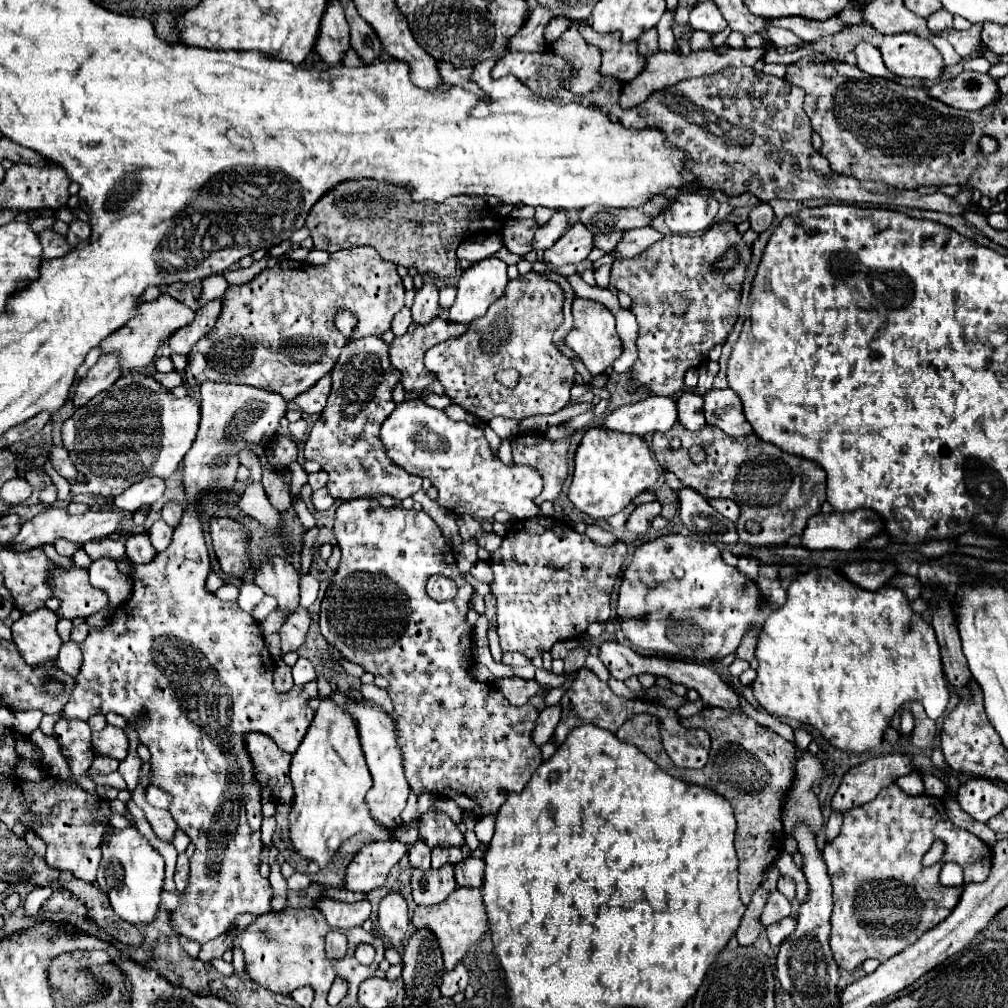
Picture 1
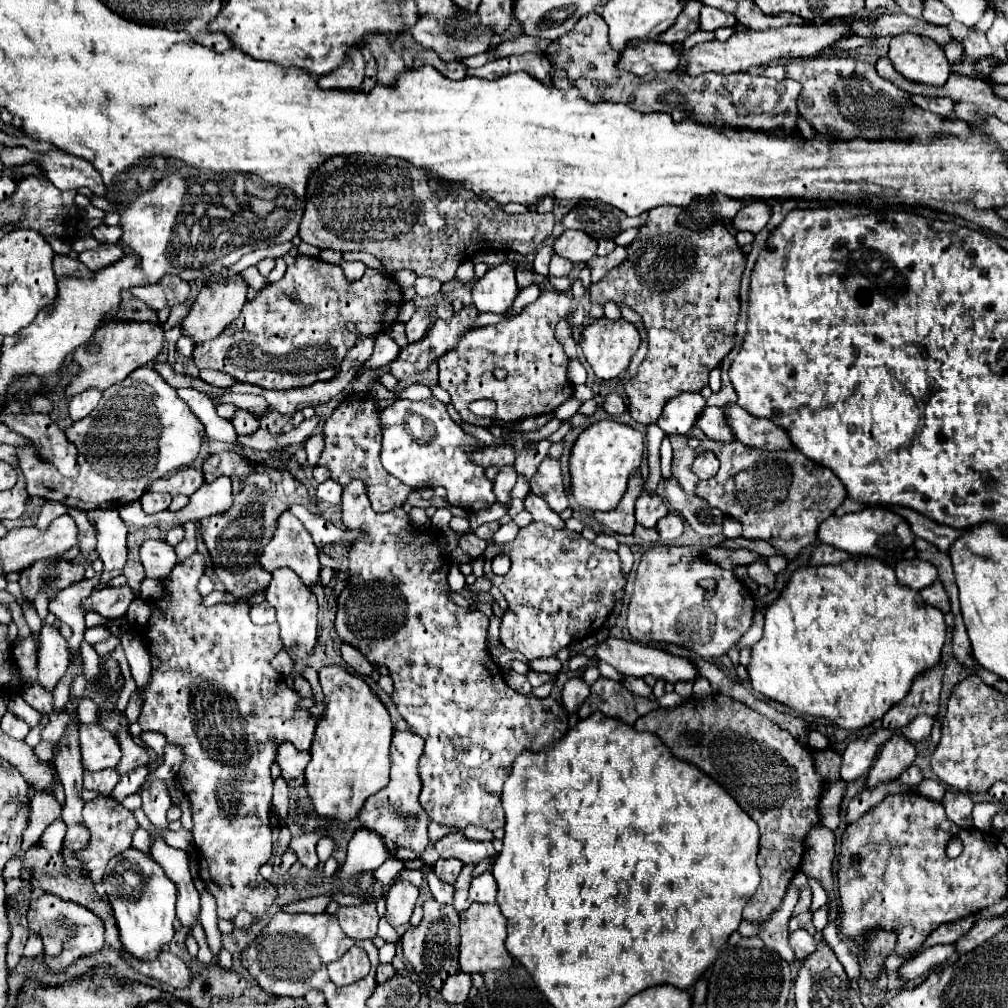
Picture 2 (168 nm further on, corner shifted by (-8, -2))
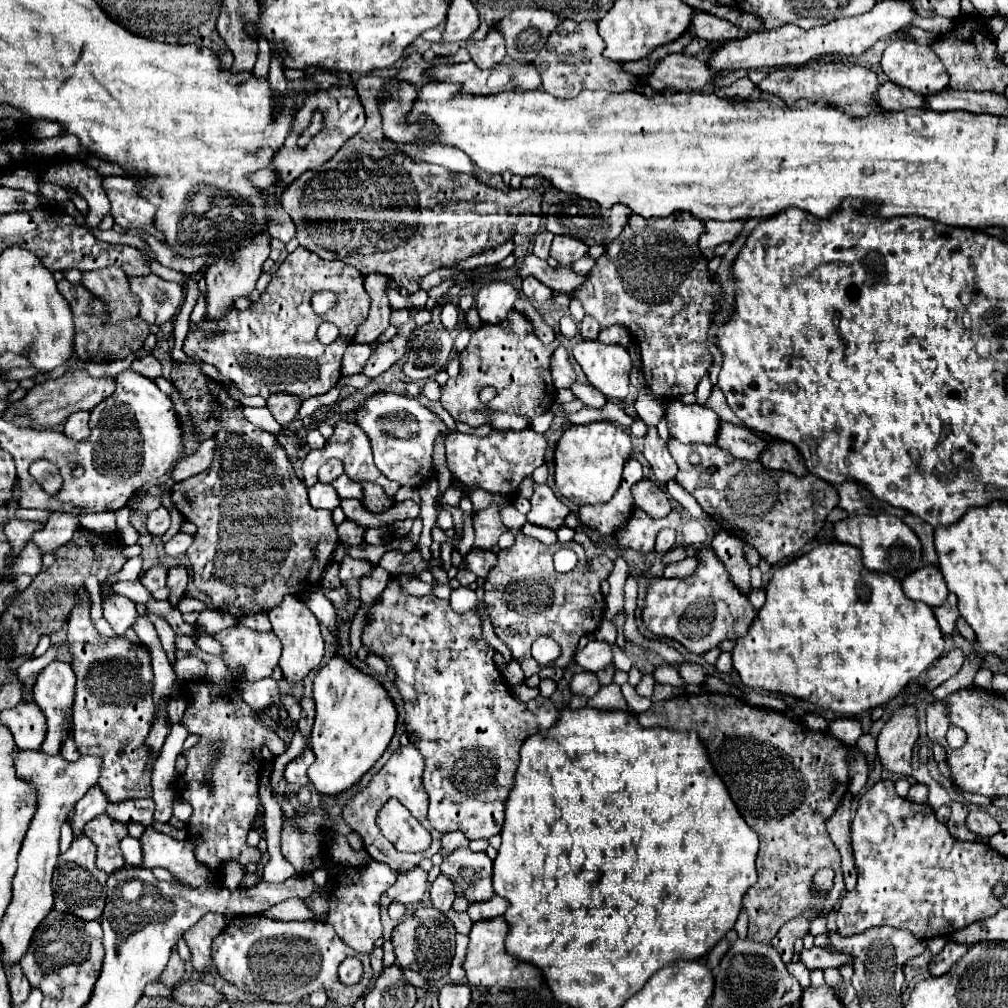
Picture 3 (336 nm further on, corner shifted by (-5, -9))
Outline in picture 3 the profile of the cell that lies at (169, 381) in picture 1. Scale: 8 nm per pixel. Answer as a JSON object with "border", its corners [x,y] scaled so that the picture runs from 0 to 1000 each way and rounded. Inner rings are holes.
{"border":[[[243,403],[243,415],[253,421],[253,423],[259,423],[261,427],[269,429],[269,431],[277,431],[281,427],[279,421],[275,421],[275,417],[271,415],[271,411],[267,409],[267,405],[247,405]]]}

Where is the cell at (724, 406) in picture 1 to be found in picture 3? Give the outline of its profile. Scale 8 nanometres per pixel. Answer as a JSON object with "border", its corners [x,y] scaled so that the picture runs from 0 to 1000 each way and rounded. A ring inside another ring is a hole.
{"border":[[[775,437],[765,438],[763,444],[757,446],[755,460],[759,460],[759,464],[765,464],[765,466],[787,468],[789,472],[799,472],[799,468],[801,468],[799,456],[791,448],[791,444],[787,440],[775,438]]]}

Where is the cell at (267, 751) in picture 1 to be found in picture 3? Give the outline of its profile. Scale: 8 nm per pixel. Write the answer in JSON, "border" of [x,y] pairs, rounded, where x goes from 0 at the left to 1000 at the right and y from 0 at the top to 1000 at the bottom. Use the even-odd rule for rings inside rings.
{"border":[[[303,740],[303,744],[285,758],[285,762],[283,762],[285,776],[289,776],[289,778],[305,778],[307,776],[305,762],[311,758],[311,754],[313,754],[313,750],[311,750],[309,742]]]}

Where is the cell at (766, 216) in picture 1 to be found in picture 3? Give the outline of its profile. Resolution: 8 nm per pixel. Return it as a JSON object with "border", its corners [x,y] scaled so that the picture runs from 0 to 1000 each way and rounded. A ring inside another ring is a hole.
{"border":[[[701,218],[699,220],[699,230],[693,236],[693,246],[695,250],[709,246],[717,240],[725,240],[737,226],[737,218],[727,218],[727,220],[713,220],[713,218]]]}

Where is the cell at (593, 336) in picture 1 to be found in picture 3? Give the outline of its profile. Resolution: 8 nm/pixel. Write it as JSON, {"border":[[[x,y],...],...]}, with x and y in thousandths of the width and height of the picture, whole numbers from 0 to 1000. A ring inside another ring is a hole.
{"border":[[[576,337],[568,355],[578,365],[584,381],[602,397],[620,397],[624,391],[626,355],[618,343],[602,343],[594,337]]]}

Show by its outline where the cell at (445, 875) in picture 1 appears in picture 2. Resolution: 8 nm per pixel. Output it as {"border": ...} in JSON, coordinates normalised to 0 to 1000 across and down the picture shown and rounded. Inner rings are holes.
{"border":[[[425,892],[419,896],[421,912],[415,920],[409,920],[399,928],[399,939],[401,939],[401,951],[409,957],[411,965],[415,967],[417,975],[437,983],[440,973],[454,965],[454,904],[448,898],[437,898],[431,892]]]}

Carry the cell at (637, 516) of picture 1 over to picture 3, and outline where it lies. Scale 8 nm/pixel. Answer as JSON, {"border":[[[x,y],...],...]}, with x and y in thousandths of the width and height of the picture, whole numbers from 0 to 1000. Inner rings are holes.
{"border":[[[634,476],[628,484],[628,494],[630,494],[630,500],[640,506],[644,512],[648,514],[658,514],[666,508],[666,500],[664,500],[664,494],[662,490],[658,488],[658,484],[652,484],[652,480],[648,480],[648,476]]]}

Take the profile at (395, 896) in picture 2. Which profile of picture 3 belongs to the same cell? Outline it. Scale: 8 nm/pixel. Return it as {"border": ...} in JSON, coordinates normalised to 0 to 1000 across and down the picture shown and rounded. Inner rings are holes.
{"border":[[[410,861],[394,869],[394,875],[386,881],[384,889],[390,895],[412,897],[412,895],[418,895],[422,883],[424,883],[424,865],[418,861]]]}

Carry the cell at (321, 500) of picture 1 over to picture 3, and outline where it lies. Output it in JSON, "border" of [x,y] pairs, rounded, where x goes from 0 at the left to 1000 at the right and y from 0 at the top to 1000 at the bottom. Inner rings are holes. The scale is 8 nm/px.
{"border":[[[314,480],[311,484],[307,484],[307,500],[311,504],[322,504],[322,506],[330,506],[336,502],[336,492],[334,488],[326,482],[326,480]]]}

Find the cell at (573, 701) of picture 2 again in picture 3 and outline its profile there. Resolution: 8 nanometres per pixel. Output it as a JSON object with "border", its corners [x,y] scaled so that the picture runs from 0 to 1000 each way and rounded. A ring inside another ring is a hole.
{"border":[[[574,667],[566,675],[566,687],[568,688],[578,688],[578,690],[586,692],[594,687],[594,683],[596,683],[596,679],[594,679],[590,667]]]}

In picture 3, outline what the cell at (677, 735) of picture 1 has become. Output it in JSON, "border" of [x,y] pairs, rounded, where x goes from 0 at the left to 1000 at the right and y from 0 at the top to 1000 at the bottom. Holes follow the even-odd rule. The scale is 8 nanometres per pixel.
{"border":[[[612,679],[596,681],[596,685],[588,692],[584,692],[582,700],[592,702],[592,704],[622,704],[620,692]]]}

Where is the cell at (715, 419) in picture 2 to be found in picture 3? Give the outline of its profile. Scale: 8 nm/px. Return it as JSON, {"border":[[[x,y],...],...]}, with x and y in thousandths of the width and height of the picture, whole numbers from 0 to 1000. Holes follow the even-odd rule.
{"border":[[[717,419],[713,433],[711,433],[711,442],[721,446],[723,450],[727,450],[733,456],[753,456],[755,448],[763,440],[739,423],[729,423],[729,421]]]}

